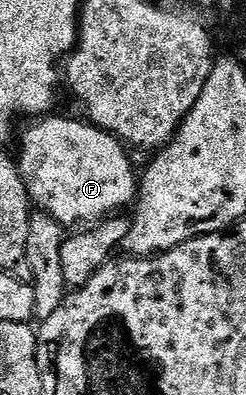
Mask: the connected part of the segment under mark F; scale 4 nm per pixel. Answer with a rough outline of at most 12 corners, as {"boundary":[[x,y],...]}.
{"boundary":[[85,120],[27,124],[31,202],[62,227],[136,197],[123,142]]}

